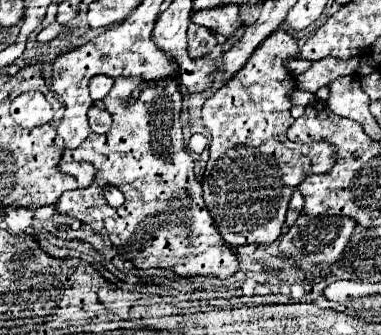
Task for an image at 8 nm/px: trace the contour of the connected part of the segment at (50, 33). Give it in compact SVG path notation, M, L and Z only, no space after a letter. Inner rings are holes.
M53 21L49 27L45 27L45 29L37 35L37 43L41 43L41 45L43 45L43 43L49 43L49 41L53 41L61 31L63 31L63 27L61 27L57 21Z

